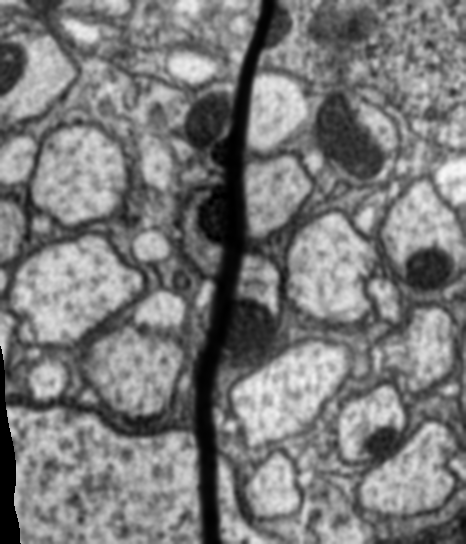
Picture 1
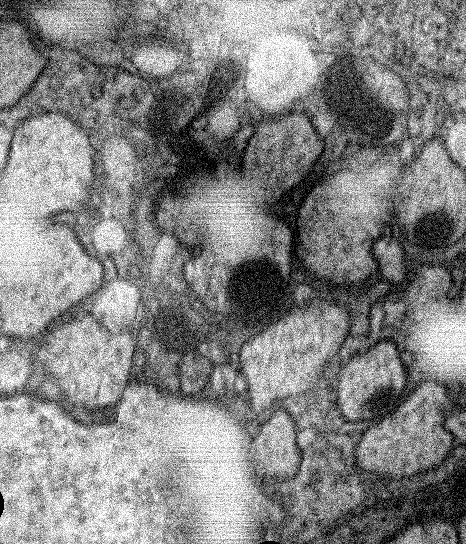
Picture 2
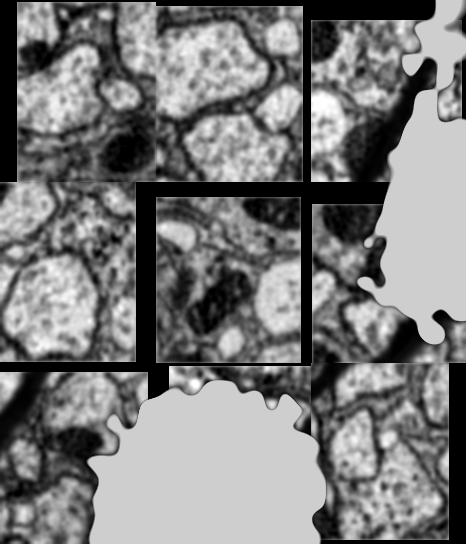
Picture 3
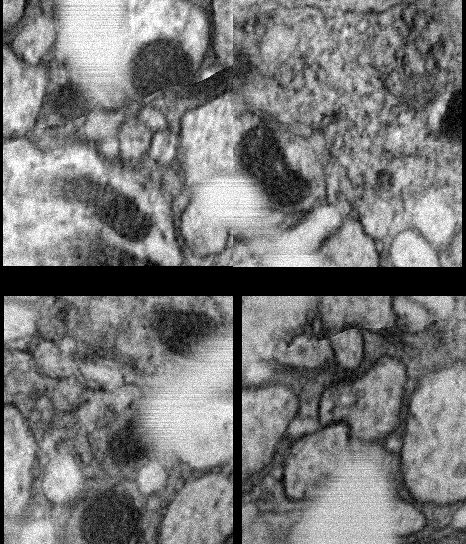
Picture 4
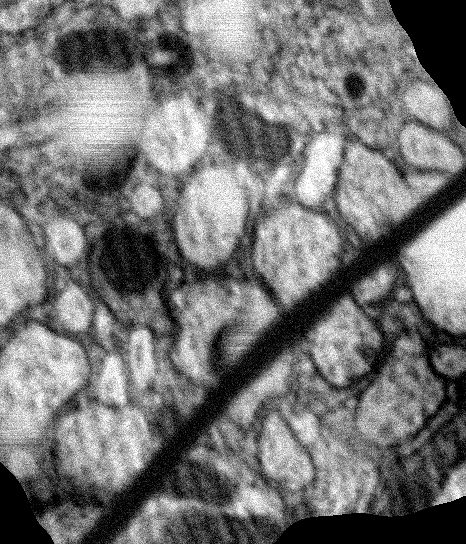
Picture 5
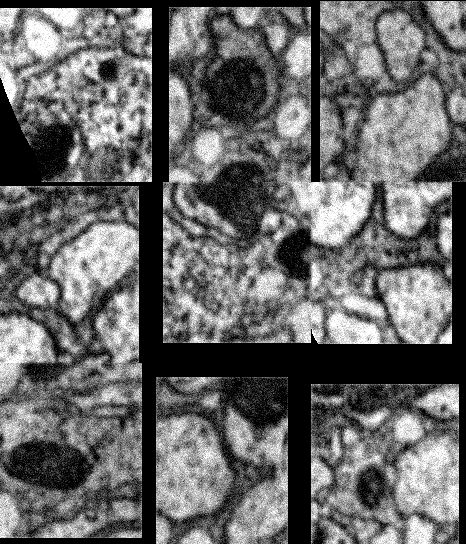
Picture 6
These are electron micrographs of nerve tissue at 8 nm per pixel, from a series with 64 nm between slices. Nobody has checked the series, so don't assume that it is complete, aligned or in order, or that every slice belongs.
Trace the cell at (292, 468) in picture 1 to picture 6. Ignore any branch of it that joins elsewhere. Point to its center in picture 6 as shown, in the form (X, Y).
(401, 38)

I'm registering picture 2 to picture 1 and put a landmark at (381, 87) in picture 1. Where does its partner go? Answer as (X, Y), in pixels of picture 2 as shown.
(389, 46)

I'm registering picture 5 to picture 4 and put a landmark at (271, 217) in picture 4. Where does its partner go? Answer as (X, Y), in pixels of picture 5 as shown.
(276, 174)

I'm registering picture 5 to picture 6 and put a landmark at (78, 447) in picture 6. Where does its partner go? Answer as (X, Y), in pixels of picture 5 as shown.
(64, 75)

